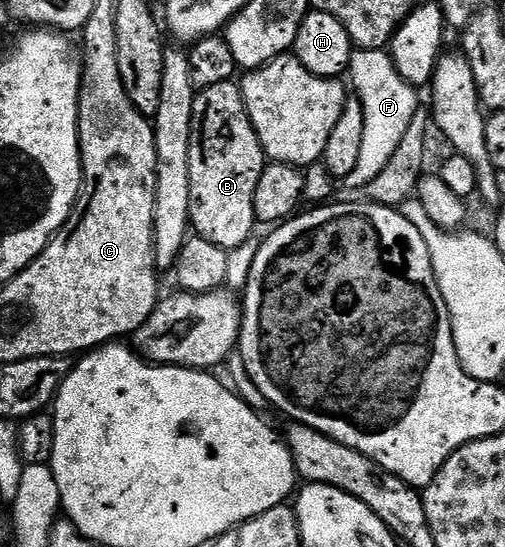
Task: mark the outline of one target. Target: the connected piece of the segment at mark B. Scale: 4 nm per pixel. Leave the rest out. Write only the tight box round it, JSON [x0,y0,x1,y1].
[189,82,265,252]

